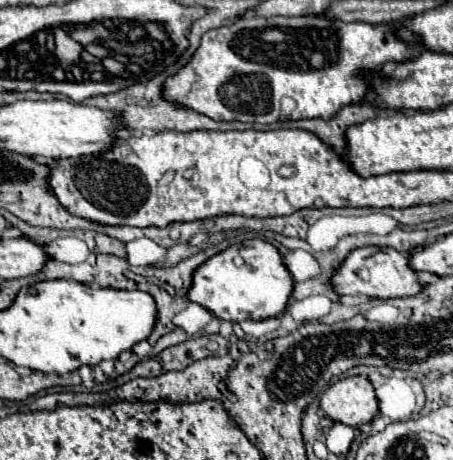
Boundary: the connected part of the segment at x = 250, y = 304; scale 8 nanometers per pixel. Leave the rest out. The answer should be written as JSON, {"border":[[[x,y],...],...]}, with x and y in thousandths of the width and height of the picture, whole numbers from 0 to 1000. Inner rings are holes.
{"border":[[[539,522],[442,574],[424,596],[424,622],[411,643],[419,657],[450,665],[481,696],[525,704],[539,696],[592,696],[618,687],[640,635],[645,600],[614,543],[583,522]]]}

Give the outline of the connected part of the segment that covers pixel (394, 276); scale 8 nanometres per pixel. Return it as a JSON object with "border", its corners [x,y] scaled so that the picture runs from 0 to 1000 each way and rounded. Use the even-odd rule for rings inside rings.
{"border":[[[808,535],[777,543],[764,565],[737,587],[728,604],[728,622],[746,643],[817,643],[817,648],[879,648],[879,643],[914,643],[932,630],[932,617],[918,609],[918,591],[901,583],[901,552],[887,552],[865,539]]]}

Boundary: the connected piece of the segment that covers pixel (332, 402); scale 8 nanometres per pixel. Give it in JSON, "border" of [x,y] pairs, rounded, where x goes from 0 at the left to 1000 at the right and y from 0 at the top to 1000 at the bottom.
{"border":[[[768,817],[768,822],[746,826],[715,852],[706,870],[706,887],[715,891],[724,909],[768,922],[777,930],[790,930],[799,917],[817,917],[826,904],[834,904],[834,865],[812,817]]]}

